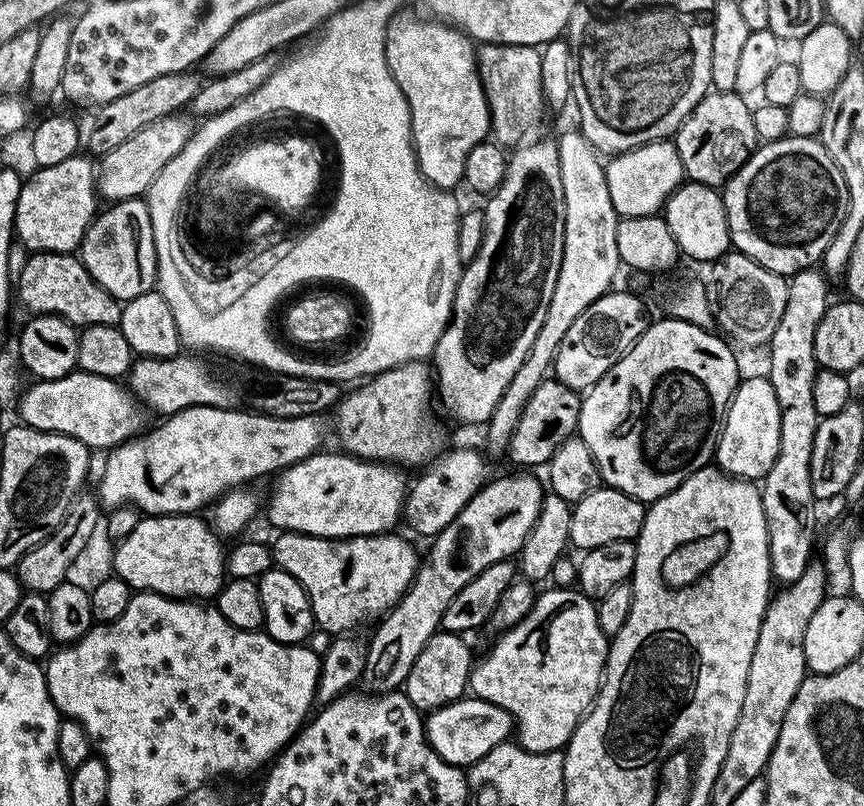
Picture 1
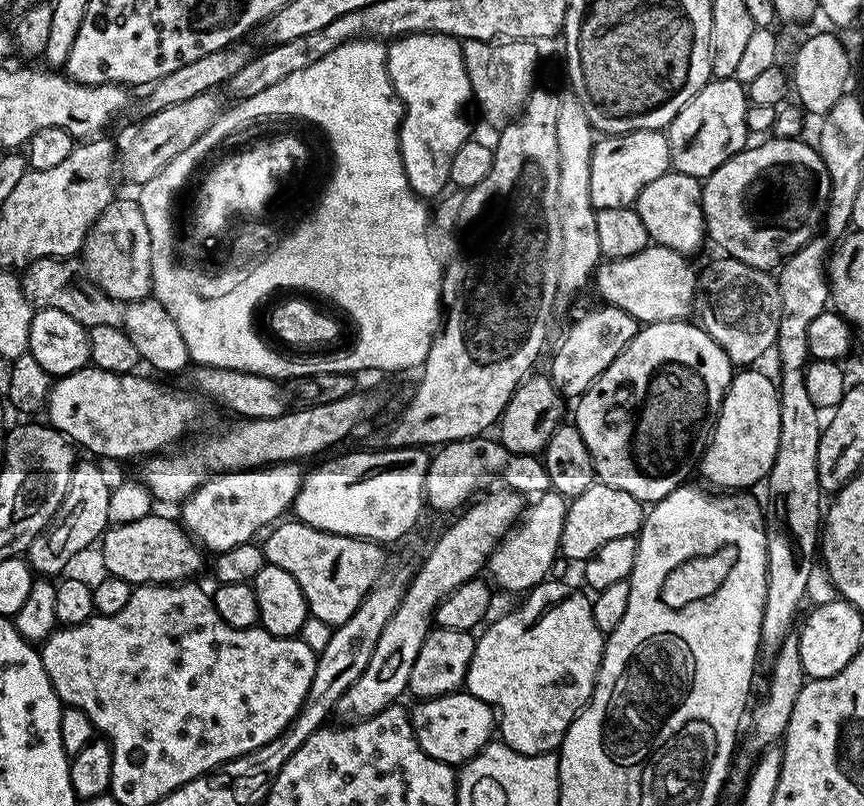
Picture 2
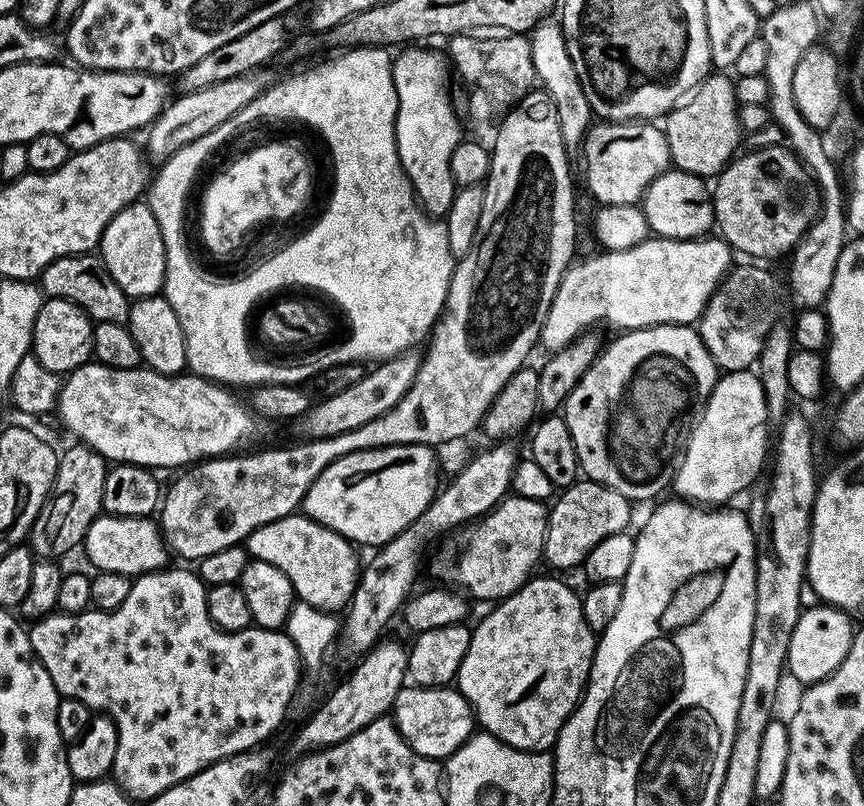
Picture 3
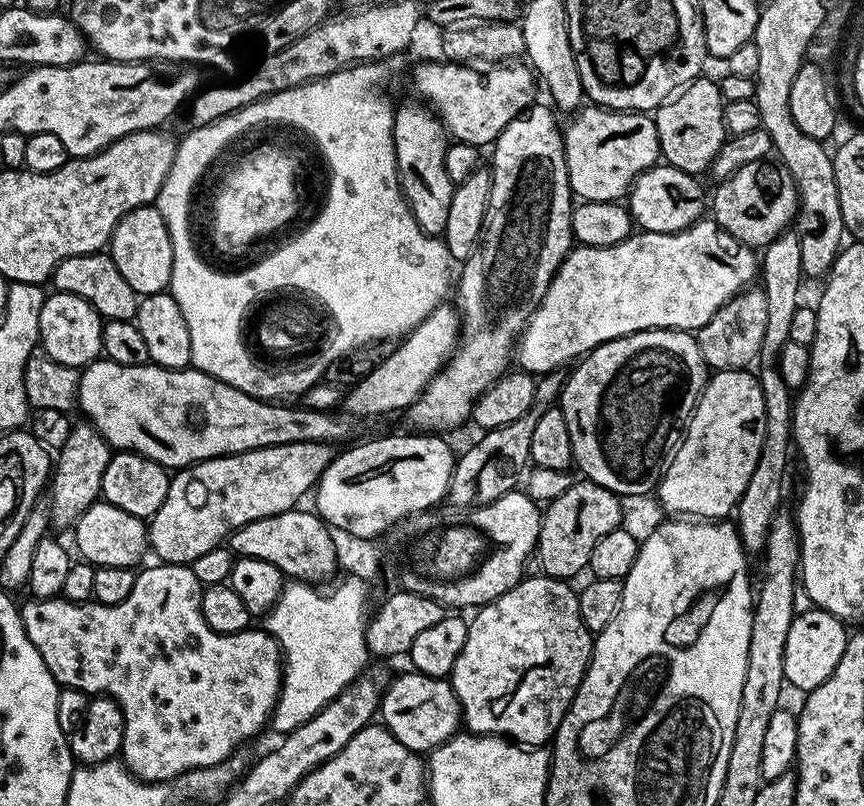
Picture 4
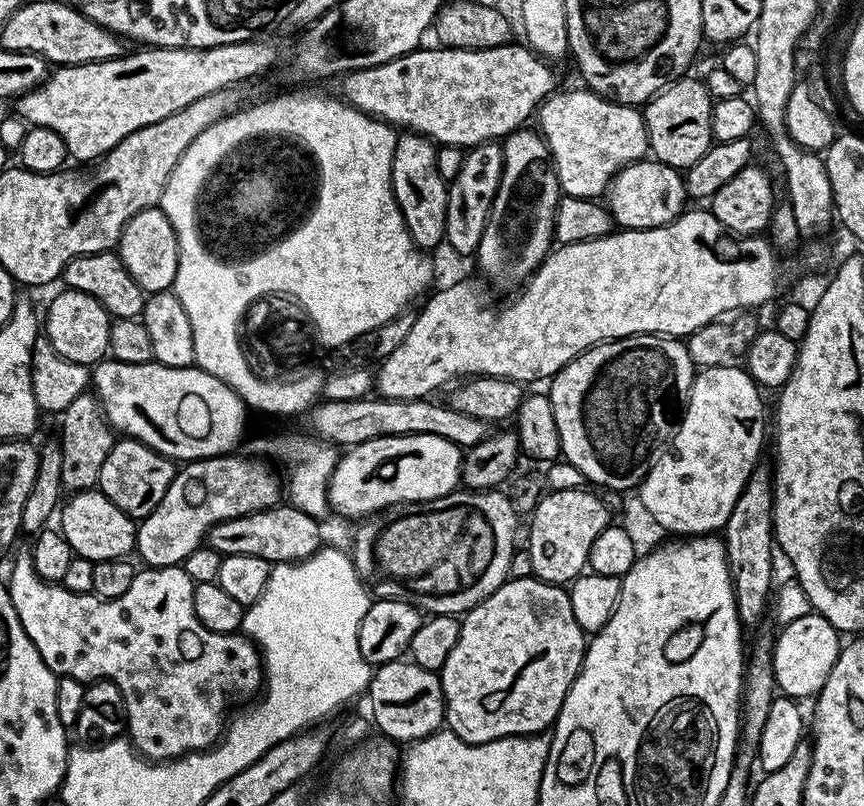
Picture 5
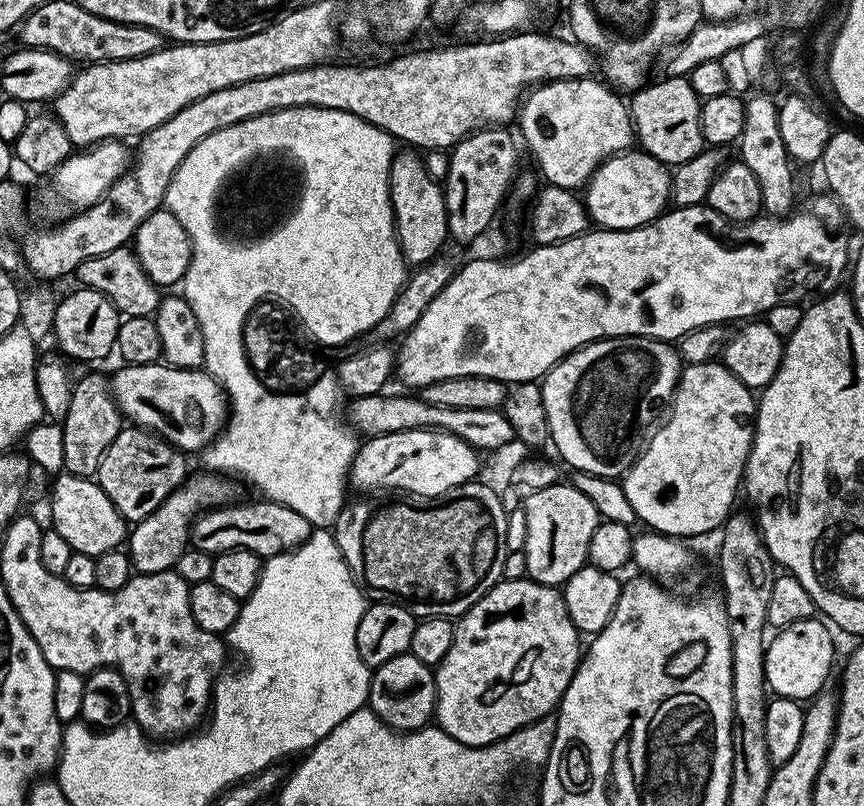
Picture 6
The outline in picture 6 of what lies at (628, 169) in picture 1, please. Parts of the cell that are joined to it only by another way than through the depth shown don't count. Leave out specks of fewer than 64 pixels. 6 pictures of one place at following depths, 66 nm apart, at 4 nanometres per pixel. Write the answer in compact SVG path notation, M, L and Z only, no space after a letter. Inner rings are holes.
M585 78L582 80L551 80L548 84L536 85L535 88L531 89L531 91L523 97L522 103L518 109L518 121L520 120L521 132L519 132L519 135L522 137L522 140L522 135L524 135L524 140L528 143L528 148L532 151L533 158L540 163L541 173L539 172L539 175L541 177L544 175L545 177L543 179L547 181L547 183L558 186L559 188L571 188L573 190L583 189L585 185L587 185L589 178L596 173L597 166L601 164L603 160L608 160L610 157L616 156L620 152L627 152L633 147L634 133L632 130L632 114L629 105L625 103L625 101L623 104L615 95L619 96L607 83L601 82L596 78Z

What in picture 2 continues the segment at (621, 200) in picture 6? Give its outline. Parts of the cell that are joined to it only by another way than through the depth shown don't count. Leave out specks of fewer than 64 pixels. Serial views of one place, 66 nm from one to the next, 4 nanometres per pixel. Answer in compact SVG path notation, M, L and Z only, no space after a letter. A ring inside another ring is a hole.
M670 170L667 175L665 175L662 179L656 181L655 184L652 185L652 187L645 193L642 205L644 204L644 208L642 207L642 215L644 218L644 221L654 231L655 237L657 236L661 239L659 240L663 247L665 248L672 248L675 250L675 252L682 252L685 254L693 254L692 252L696 252L699 250L700 247L704 244L704 239L708 236L708 216L706 213L704 213L704 188L699 179L695 176L687 176L686 174L682 174L681 172Z

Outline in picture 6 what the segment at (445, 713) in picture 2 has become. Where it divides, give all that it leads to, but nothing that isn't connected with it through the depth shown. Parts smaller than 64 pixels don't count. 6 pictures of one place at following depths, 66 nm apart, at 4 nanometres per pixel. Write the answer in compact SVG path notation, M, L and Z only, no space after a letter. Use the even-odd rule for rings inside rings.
M411 651L390 658L390 662L382 662L382 666L373 671L367 707L398 732L414 732L417 728L425 727L436 710L435 671L429 665L418 662Z

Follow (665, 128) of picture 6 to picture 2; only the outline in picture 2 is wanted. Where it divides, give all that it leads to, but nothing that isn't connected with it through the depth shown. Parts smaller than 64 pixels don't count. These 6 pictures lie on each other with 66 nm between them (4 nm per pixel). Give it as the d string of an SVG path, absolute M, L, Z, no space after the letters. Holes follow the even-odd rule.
M709 80L668 124L666 135L672 155L671 167L687 176L715 177L728 159L749 147L750 133L746 126L749 107L745 85L739 80Z

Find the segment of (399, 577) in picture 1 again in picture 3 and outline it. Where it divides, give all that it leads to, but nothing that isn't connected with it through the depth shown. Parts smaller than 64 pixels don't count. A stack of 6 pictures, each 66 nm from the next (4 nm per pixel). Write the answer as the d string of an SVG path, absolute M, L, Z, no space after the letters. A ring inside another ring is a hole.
M303 514L278 518L278 522L256 528L248 535L246 547L251 559L278 566L290 578L297 597L321 612L339 613L339 608L341 611L351 600L362 575L362 560L356 557L352 541Z

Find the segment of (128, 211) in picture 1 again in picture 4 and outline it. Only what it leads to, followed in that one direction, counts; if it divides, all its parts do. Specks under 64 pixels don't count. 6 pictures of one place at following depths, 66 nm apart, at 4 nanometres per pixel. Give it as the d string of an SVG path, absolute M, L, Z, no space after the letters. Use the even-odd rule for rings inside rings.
M154 206L135 208L120 219L112 232L110 255L114 266L118 266L122 278L130 282L137 297L163 292L171 285L174 254L170 246L170 234L162 214Z

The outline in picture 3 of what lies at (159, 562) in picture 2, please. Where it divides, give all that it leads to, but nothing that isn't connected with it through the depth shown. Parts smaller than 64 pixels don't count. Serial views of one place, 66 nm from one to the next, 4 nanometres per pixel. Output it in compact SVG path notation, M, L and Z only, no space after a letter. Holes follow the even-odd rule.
M101 514L86 530L82 552L88 555L93 569L133 578L158 572L169 563L170 549L155 519L147 516L110 516Z

